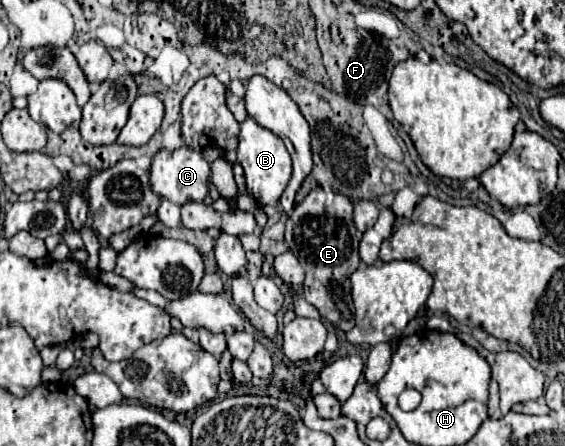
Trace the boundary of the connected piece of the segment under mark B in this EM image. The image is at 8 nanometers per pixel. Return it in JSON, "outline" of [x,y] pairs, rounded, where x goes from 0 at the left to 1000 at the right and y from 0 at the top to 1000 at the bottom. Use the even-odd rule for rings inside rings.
{"outline":[[[435,265],[425,278],[421,314],[425,314],[425,323],[421,323],[418,341],[421,341],[421,363],[432,377],[439,430],[457,448],[457,457],[488,462],[517,395],[517,359],[513,359],[513,345],[510,345],[503,318],[485,296],[453,278],[446,265]]]}

